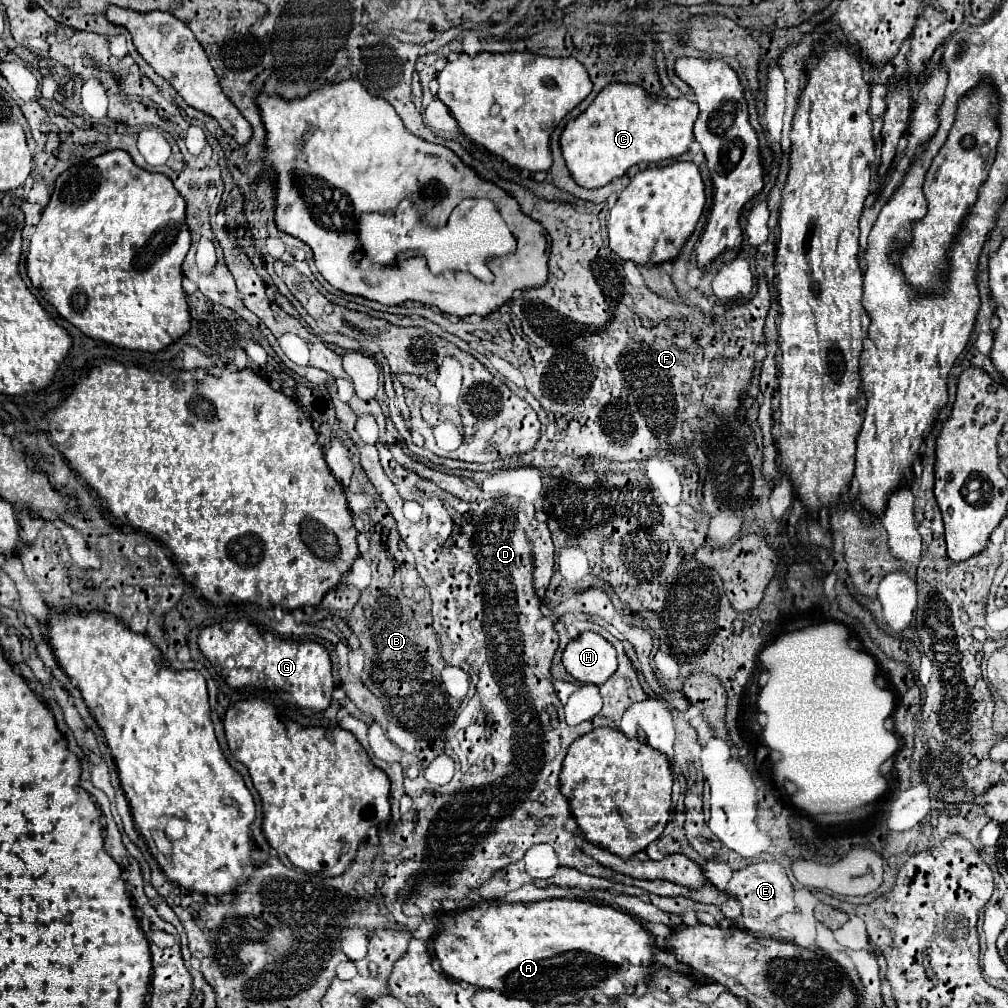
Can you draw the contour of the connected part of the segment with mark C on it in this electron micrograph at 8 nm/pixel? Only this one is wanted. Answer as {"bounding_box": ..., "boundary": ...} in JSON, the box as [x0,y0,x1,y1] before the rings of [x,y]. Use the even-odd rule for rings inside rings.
{"bounding_box":[560,84,698,190],"boundary":[[[608,84],[592,100],[586,112],[582,112],[578,118],[570,120],[564,126],[560,134],[560,148],[562,148],[566,168],[570,170],[570,176],[578,186],[594,190],[610,184],[614,178],[624,176],[626,170],[634,164],[678,158],[690,148],[694,140],[692,126],[696,122],[696,116],[698,116],[698,104],[686,98],[670,100],[666,96],[650,96],[644,88],[638,88],[636,84]]]}

